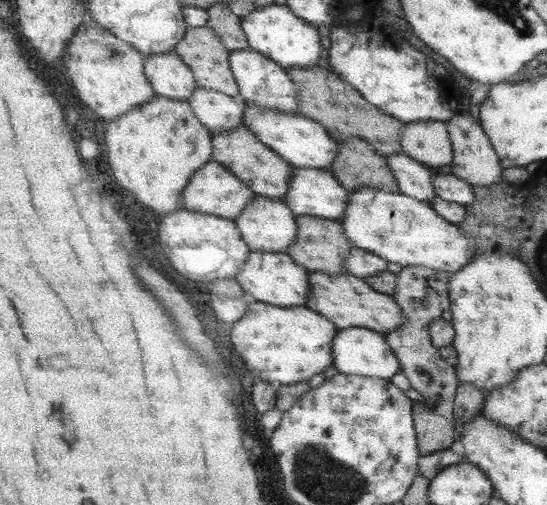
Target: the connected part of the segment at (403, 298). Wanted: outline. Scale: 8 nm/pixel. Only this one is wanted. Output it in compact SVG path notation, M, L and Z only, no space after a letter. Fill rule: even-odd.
M409 265L397 268L398 281L396 295L393 297L402 308L404 325L388 334L387 341L396 353L402 372L410 379L412 387L423 393L432 406L444 403L455 397L459 386L457 368L446 363L440 355L431 337L430 326L442 318L444 311L451 310L451 276L442 270L433 270L424 266Z

